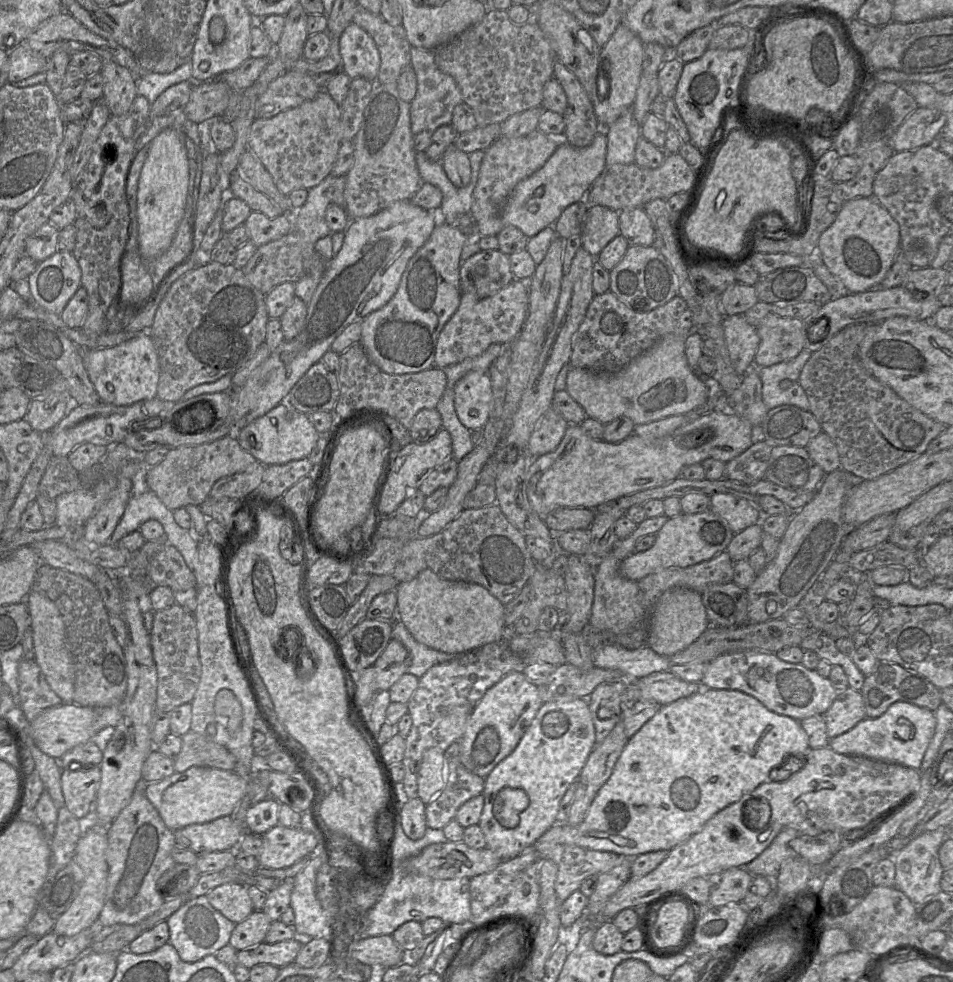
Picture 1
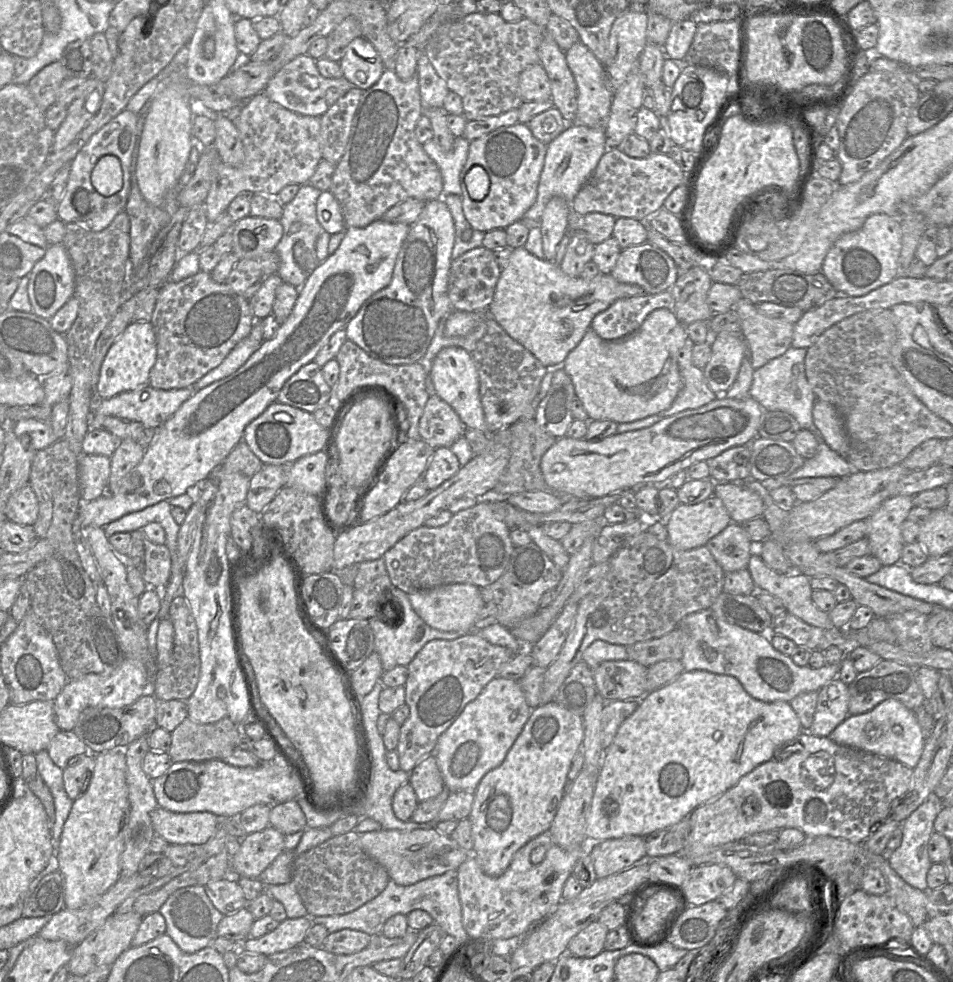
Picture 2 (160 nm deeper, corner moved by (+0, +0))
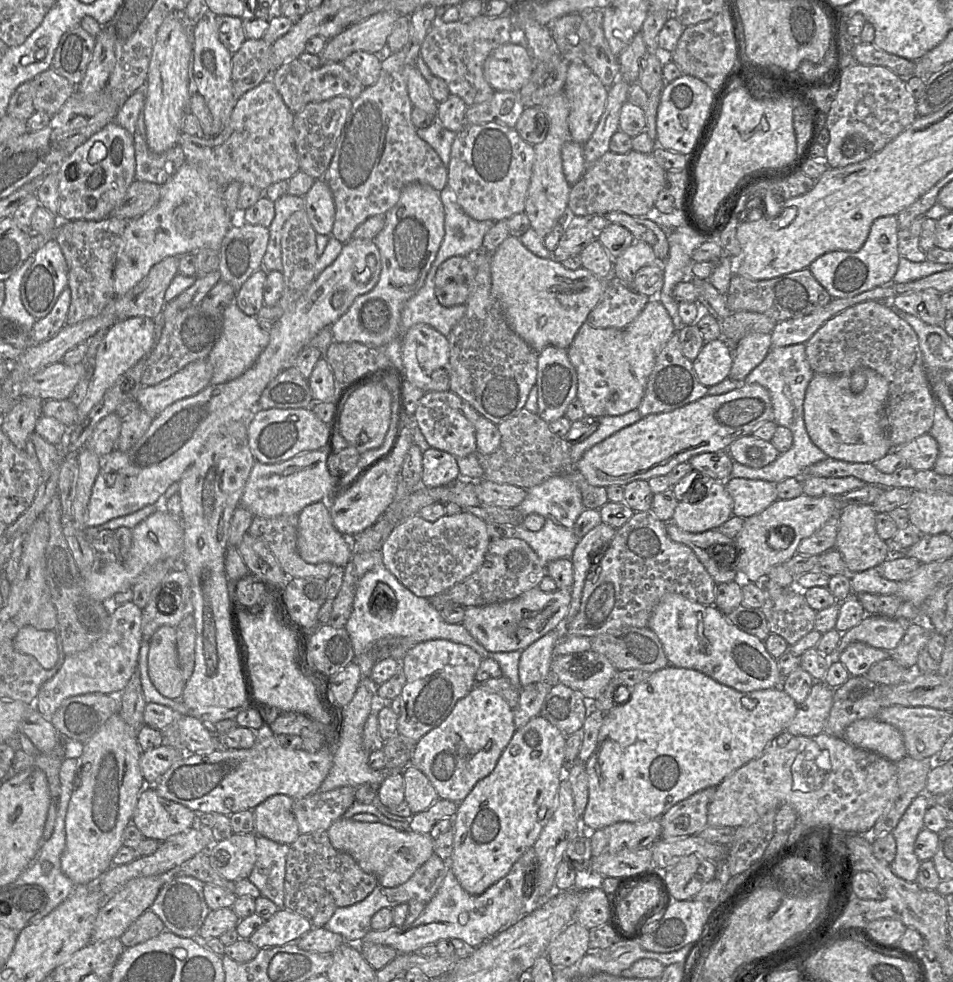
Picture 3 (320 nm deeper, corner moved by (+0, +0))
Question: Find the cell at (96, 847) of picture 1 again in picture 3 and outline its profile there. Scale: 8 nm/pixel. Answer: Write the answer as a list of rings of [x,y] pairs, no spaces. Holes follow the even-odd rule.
[[[119,713],[112,715],[106,723],[84,744],[83,753],[81,755],[82,773],[81,785],[72,792],[71,800],[68,805],[66,815],[65,829],[66,829],[66,845],[61,855],[61,870],[69,878],[69,880],[76,885],[87,884],[92,881],[98,881],[99,878],[112,866],[112,859],[122,844],[122,834],[125,827],[131,822],[133,813],[135,811],[138,798],[145,787],[153,787],[148,785],[144,780],[140,769],[140,755],[142,751],[137,742],[137,731],[130,727]]]

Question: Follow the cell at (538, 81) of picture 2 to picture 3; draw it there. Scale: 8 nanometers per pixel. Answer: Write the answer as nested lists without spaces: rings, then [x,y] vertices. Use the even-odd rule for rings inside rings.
[[[505,43],[484,62],[484,76],[495,91],[516,91],[528,82],[535,65],[525,44]]]

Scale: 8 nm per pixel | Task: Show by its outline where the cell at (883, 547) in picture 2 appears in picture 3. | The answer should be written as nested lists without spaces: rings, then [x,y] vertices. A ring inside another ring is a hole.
[[[851,505],[837,515],[839,528],[835,549],[840,552],[849,574],[876,568],[892,556],[890,543],[882,540],[876,532],[876,514],[872,505]]]

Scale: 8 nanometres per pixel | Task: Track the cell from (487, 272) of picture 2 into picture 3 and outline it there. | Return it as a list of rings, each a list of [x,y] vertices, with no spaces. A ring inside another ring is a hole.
[[[452,256],[435,274],[435,294],[444,307],[465,304],[473,289],[475,268],[465,256]]]

